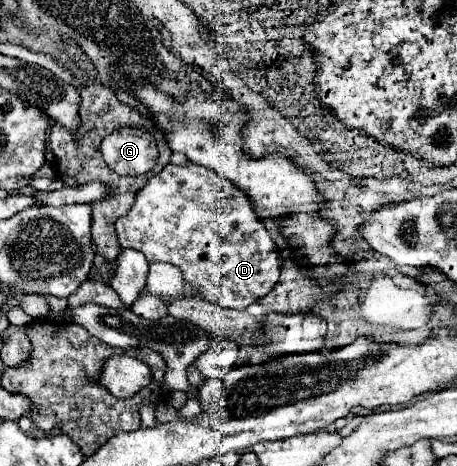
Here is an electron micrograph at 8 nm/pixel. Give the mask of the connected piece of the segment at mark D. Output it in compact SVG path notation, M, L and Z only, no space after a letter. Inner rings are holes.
M167 164L157 176L149 178L143 190L137 192L133 208L121 216L115 226L121 248L139 250L149 262L169 262L179 266L185 282L201 288L203 298L217 306L245 310L251 302L265 296L279 280L277 244L255 216L247 194L205 166Z

